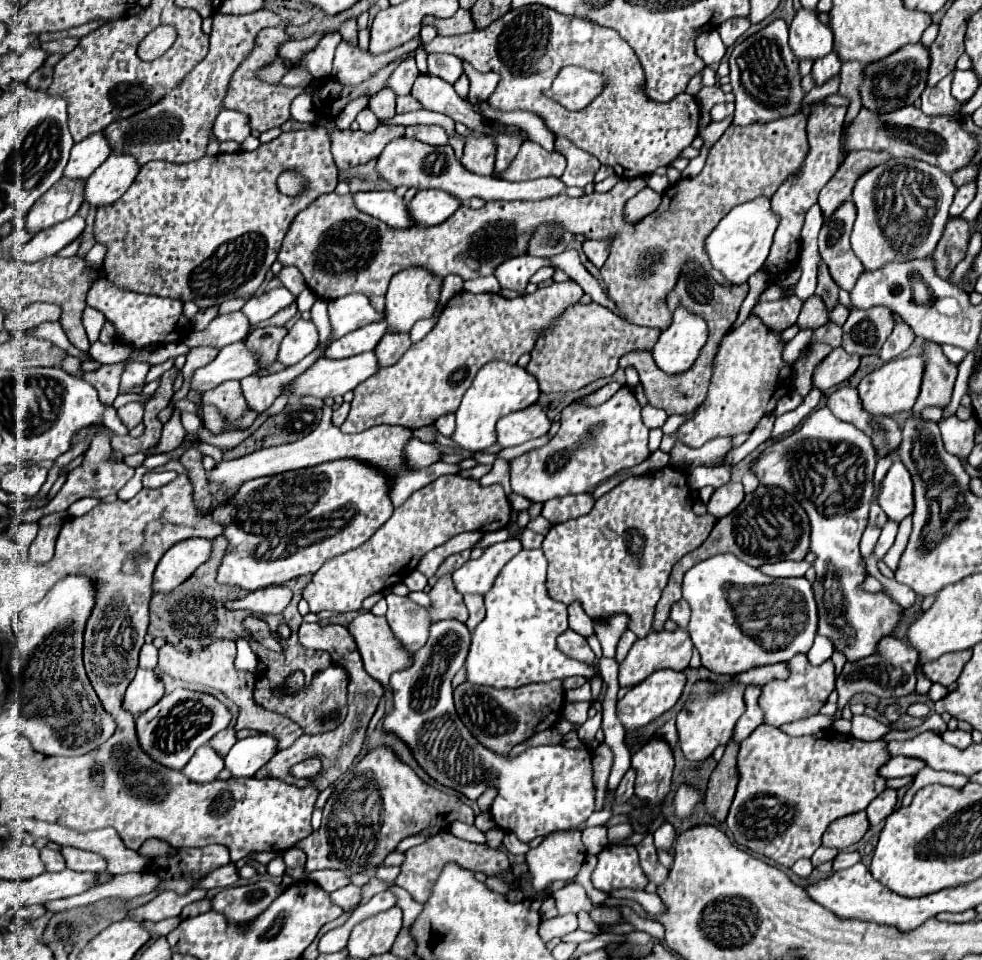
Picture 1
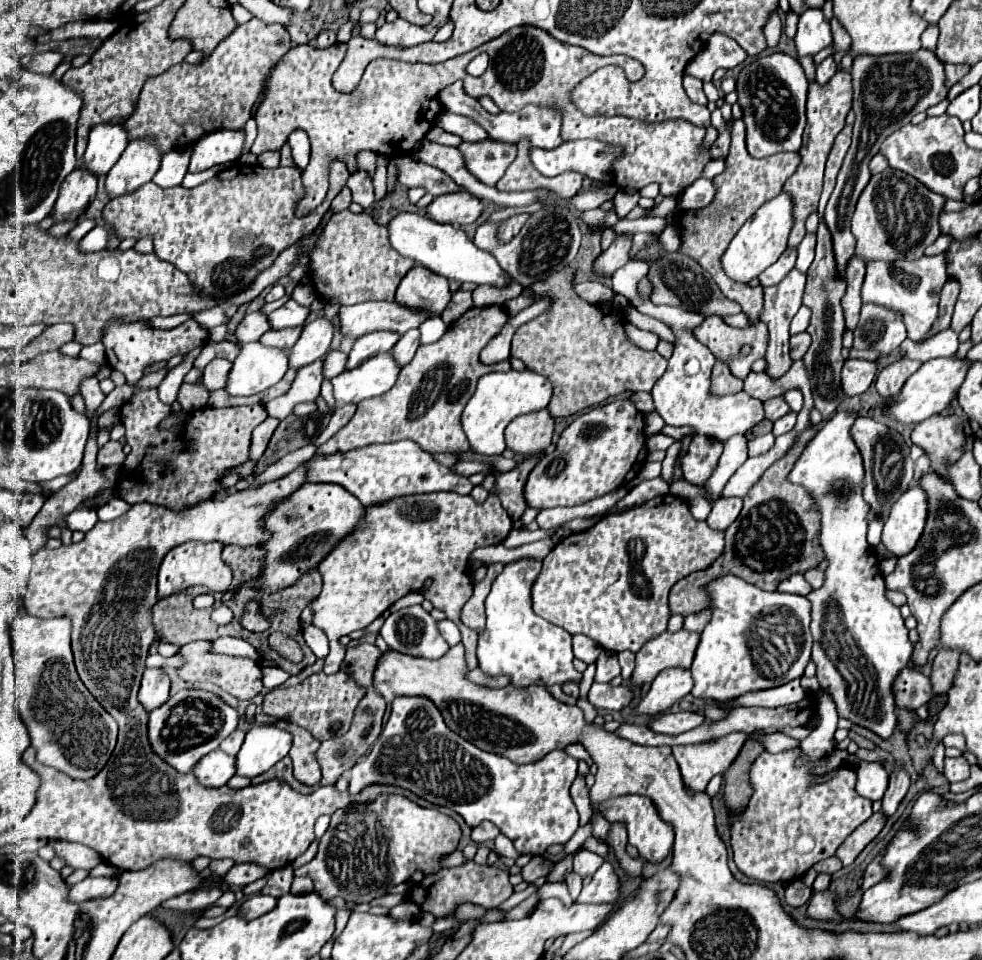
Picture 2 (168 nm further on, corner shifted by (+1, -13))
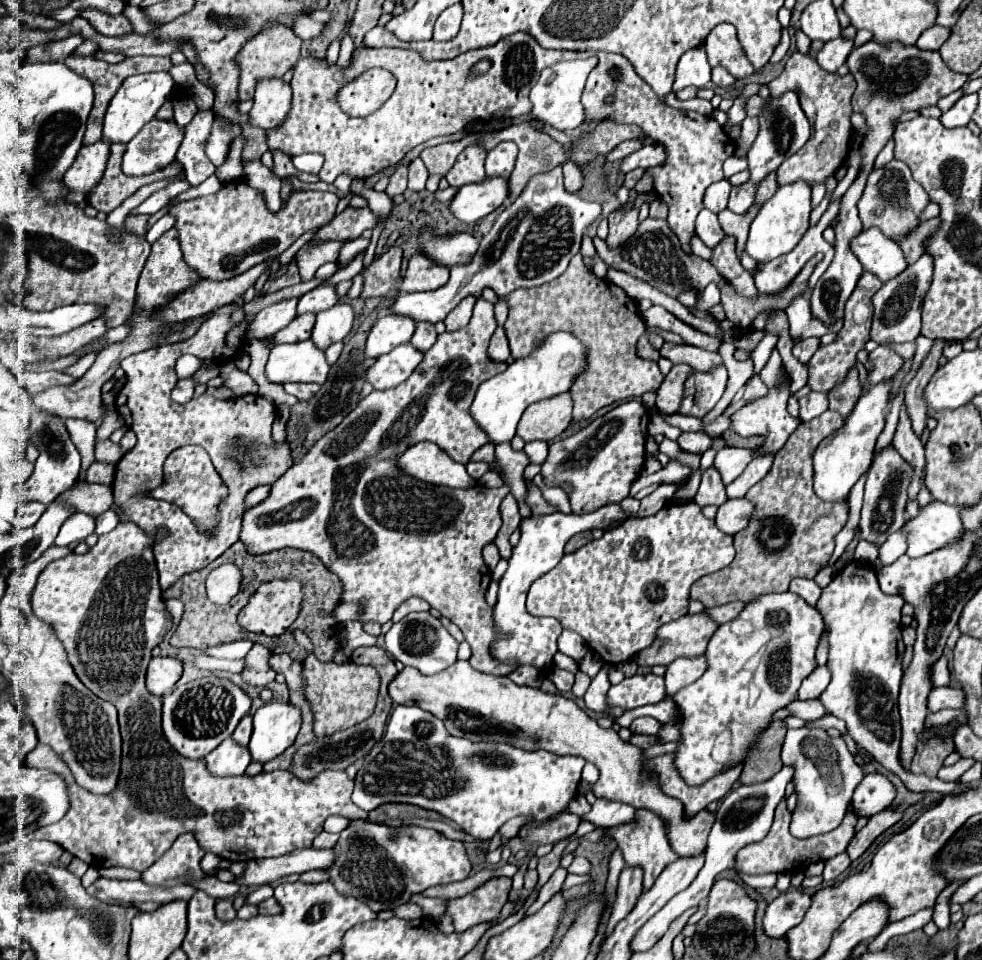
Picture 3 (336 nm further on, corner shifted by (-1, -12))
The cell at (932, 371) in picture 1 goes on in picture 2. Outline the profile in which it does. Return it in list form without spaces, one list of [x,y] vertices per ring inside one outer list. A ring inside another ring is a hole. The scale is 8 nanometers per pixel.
[[[954,414],[928,418],[916,424],[912,432],[912,442],[926,452],[932,472],[936,472],[944,480],[950,480],[946,466],[958,462],[966,446],[962,418]]]

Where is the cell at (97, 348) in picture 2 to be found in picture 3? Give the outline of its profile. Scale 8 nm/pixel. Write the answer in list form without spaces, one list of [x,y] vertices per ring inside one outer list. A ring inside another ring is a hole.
[[[90,353],[90,355],[82,357],[78,363],[74,363],[72,367],[68,367],[68,369],[66,369],[66,373],[68,373],[68,375],[72,375],[74,379],[76,379],[76,377],[82,377],[82,375],[90,369],[90,365],[92,365],[92,363],[94,363],[94,355]]]

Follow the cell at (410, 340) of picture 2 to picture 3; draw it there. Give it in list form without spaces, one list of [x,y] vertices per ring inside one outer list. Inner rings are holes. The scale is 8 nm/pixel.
[[[418,323],[416,331],[414,331],[412,339],[410,339],[410,345],[424,353],[424,351],[428,351],[434,345],[436,337],[438,337],[438,333],[436,333],[432,323]]]

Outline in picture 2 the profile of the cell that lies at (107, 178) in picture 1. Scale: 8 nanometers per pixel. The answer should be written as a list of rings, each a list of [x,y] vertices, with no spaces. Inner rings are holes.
[[[136,138],[126,146],[118,166],[106,176],[106,190],[112,198],[118,194],[134,192],[142,184],[150,182],[160,168],[162,152],[152,138]]]

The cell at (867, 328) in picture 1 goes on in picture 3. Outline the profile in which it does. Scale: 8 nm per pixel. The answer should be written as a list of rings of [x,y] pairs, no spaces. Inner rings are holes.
[[[924,253],[904,273],[882,285],[882,289],[876,291],[872,297],[874,317],[872,317],[870,339],[876,341],[878,345],[914,341],[914,337],[920,333],[920,309],[922,309],[922,299],[930,287],[930,281],[932,281],[932,255]]]

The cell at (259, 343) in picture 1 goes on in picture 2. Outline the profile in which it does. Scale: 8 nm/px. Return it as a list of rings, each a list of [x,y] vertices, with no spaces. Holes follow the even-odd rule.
[[[294,326],[294,328],[282,328],[282,330],[268,330],[260,342],[264,346],[272,346],[272,348],[280,348],[280,350],[290,350],[296,340],[302,334],[302,326]]]

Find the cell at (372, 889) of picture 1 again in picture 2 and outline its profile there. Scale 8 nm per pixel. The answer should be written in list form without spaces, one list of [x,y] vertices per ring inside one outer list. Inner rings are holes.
[[[474,844],[464,848],[464,856],[468,858],[466,864],[458,866],[458,868],[442,868],[438,874],[432,876],[424,876],[424,880],[420,884],[416,884],[410,892],[410,900],[414,904],[418,904],[422,910],[434,914],[436,918],[440,916],[452,916],[460,904],[470,902],[482,908],[496,908],[500,906],[504,900],[508,900],[512,896],[512,884],[508,882],[508,872],[494,868],[494,866],[480,866],[474,864],[472,858],[476,854]]]

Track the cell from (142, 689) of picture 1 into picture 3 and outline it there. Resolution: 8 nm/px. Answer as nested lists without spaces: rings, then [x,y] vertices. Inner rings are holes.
[[[154,657],[148,665],[146,687],[152,695],[164,697],[172,691],[176,681],[182,675],[182,663],[174,657]]]

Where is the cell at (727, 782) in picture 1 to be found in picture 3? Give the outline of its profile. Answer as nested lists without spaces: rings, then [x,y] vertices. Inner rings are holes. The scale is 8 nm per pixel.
[[[772,721],[768,729],[764,729],[764,737],[760,737],[760,745],[756,745],[756,753],[744,761],[744,769],[740,775],[742,785],[762,783],[776,775],[782,769],[780,749],[786,735],[786,727],[782,721]]]

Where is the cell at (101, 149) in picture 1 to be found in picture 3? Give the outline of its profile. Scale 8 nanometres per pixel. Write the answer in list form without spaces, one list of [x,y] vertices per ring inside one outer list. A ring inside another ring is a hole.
[[[144,73],[144,75],[128,77],[108,105],[108,111],[104,117],[102,139],[108,141],[110,145],[114,145],[114,143],[126,145],[148,121],[154,119],[156,111],[168,101],[168,97],[172,93],[172,85],[174,85],[174,81],[172,81],[170,73]]]

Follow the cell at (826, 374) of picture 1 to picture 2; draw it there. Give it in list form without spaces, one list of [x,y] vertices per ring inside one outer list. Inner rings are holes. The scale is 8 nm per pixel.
[[[862,358],[846,360],[846,364],[842,368],[842,388],[844,388],[846,396],[864,394],[870,388],[870,384],[874,382],[876,372],[878,372],[876,362],[862,360]]]

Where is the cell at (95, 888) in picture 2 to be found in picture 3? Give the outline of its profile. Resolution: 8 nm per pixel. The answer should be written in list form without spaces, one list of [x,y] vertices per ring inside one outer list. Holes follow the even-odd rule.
[[[98,877],[86,893],[104,901],[104,903],[116,903],[116,905],[136,905],[140,911],[156,911],[160,905],[184,899],[190,901],[190,897],[198,889],[192,885],[176,885],[176,887],[150,887],[144,881],[120,881],[120,879],[108,879]]]

